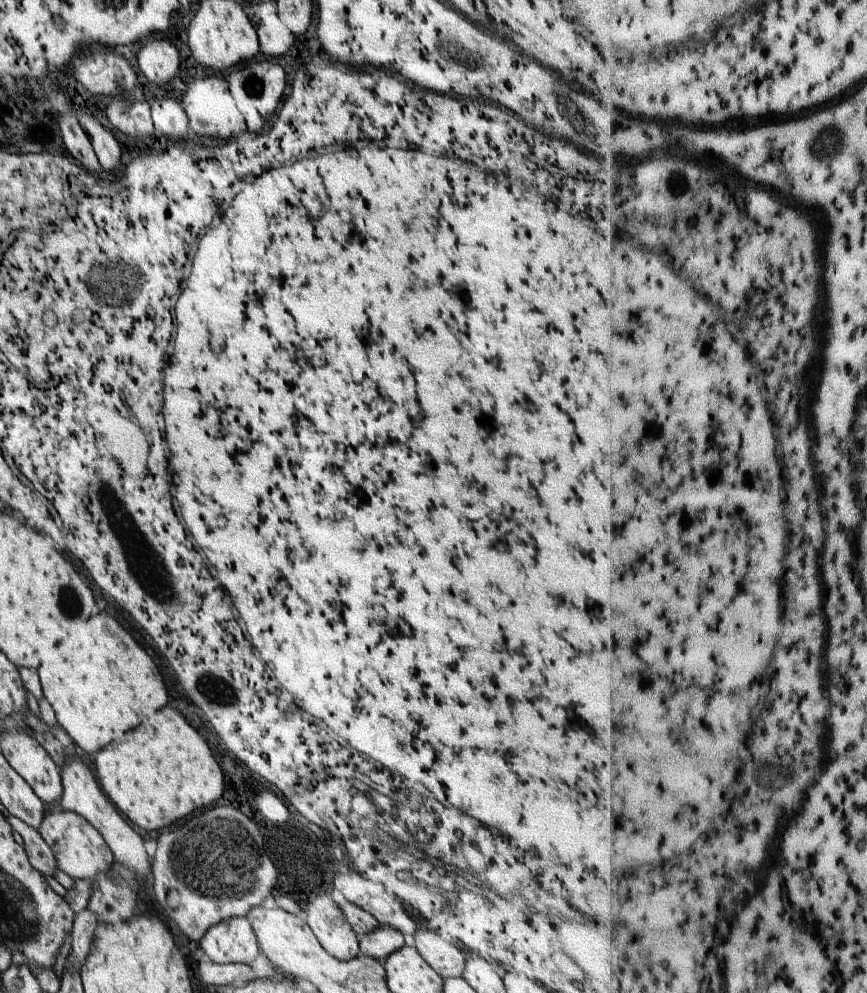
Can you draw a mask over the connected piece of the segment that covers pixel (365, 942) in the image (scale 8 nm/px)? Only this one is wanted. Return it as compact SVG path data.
M380 925L359 939L359 952L368 958L385 961L390 954L406 944L404 934L390 926Z

